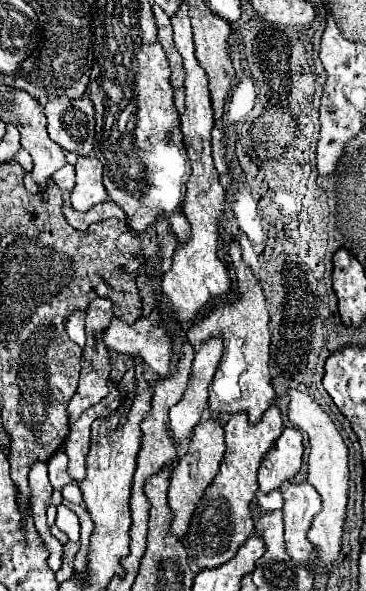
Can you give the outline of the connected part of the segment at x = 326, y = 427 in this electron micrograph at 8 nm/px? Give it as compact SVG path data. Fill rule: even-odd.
M290 390L290 408L288 408L288 420L294 424L294 428L302 430L310 438L310 458L308 458L308 482L314 486L321 495L322 509L308 532L310 542L314 542L318 550L318 566L330 574L330 566L338 562L340 558L340 538L344 528L344 516L346 516L346 502L348 502L348 448L336 430L330 416L320 408L318 402L314 402L308 394L302 394L298 390Z

